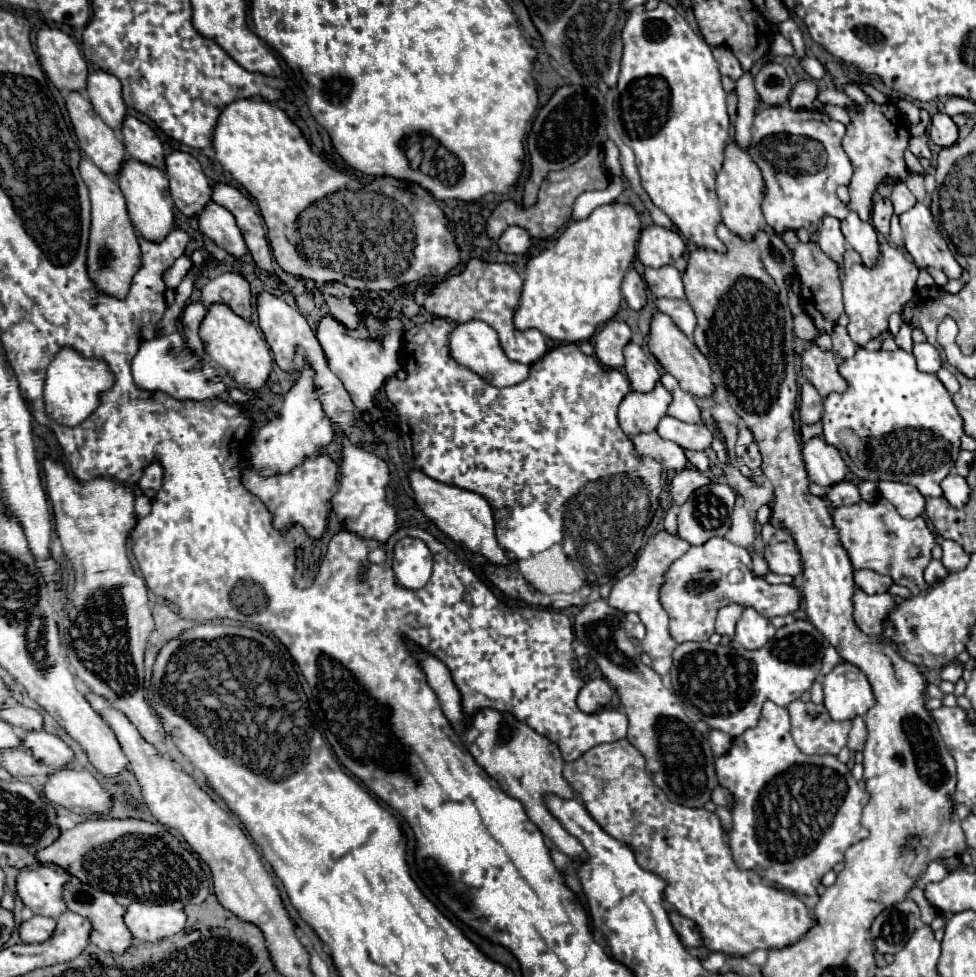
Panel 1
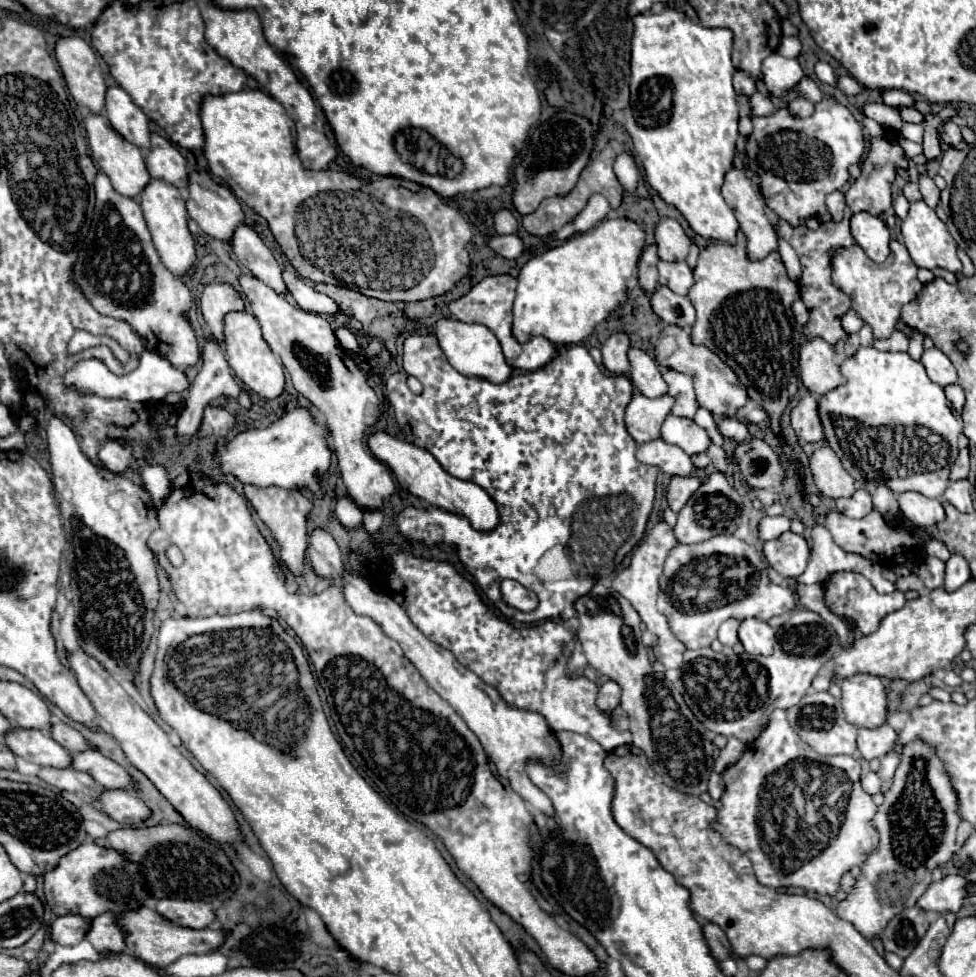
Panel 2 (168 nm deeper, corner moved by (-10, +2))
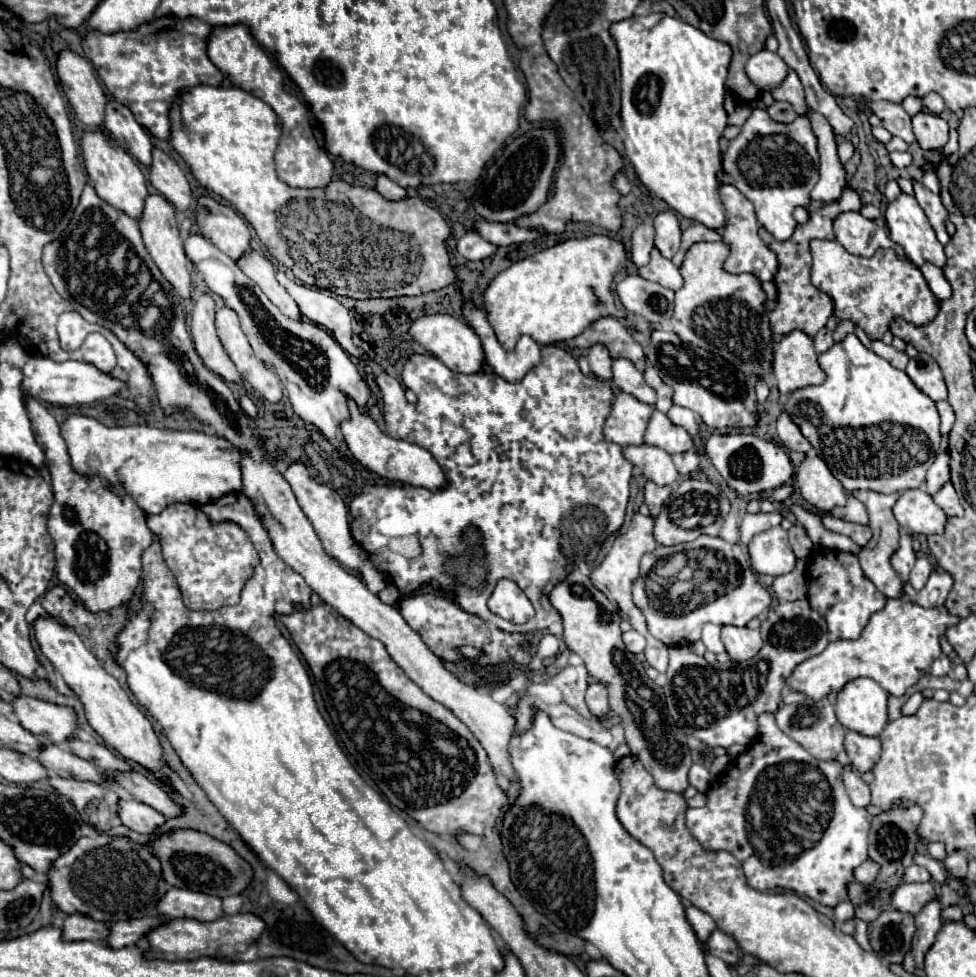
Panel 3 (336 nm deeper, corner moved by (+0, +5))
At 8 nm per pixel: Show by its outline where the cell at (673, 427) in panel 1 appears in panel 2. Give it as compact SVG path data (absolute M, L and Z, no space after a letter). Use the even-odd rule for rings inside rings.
M669 414L661 426L661 438L667 444L679 446L685 454L693 456L699 452L705 452L711 444L707 432L697 426L693 420L689 418L677 418L673 414Z

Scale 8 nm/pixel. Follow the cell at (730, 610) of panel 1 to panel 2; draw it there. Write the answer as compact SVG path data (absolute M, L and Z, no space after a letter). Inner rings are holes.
M727 620L719 626L717 638L723 646L735 646L737 644L737 628L739 628L739 620Z

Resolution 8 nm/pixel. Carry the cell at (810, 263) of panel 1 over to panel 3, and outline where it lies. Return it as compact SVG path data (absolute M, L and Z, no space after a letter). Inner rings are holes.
M847 185L839 201L829 203L829 205L823 205L821 209L813 211L811 217L809 217L809 221L805 225L797 225L797 229L793 231L793 235L787 241L775 241L773 235L765 227L759 227L761 239L777 253L777 259L779 259L779 269L777 269L777 275L775 275L775 285L779 289L779 297L777 297L779 307L769 313L769 317L773 319L773 331L775 333L787 335L787 333L791 333L795 329L801 329L809 337L815 337L817 331L827 325L829 317L833 315L833 301L831 301L831 297L827 293L823 293L821 289L817 289L811 283L809 241L811 239L835 239L831 221L839 213L843 213L843 211L861 211L861 207L863 207L861 197Z

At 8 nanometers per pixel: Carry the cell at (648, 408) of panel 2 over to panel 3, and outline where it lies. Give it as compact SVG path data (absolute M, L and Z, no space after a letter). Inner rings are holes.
M621 391L613 403L611 415L605 421L605 439L621 447L645 443L643 435L653 411L653 405L647 405L633 395Z

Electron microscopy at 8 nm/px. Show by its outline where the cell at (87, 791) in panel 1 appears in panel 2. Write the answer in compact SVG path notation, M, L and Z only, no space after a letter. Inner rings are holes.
M127 790L105 792L101 794L99 802L103 806L103 812L121 824L135 826L151 816L151 810L145 806L145 802L137 794Z

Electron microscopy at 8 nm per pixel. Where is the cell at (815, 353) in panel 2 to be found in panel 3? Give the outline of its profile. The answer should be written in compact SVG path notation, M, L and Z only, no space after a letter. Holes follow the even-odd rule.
M791 331L777 345L773 353L773 373L781 393L793 393L825 381L825 371L817 361L813 339L803 331Z

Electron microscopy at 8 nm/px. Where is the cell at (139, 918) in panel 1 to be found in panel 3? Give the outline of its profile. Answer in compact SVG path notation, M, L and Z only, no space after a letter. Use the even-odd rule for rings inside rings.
M169 889L157 905L157 911L165 919L187 917L197 921L215 921L223 915L219 897L185 889Z

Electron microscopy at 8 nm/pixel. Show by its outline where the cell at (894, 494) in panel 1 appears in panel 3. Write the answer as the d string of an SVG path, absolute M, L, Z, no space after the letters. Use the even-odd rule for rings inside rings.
M923 489L903 491L893 507L897 523L913 533L933 535L945 529L947 515Z

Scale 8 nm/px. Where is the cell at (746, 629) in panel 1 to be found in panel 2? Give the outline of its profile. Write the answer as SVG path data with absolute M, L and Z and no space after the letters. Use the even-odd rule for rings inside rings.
M747 618L739 626L739 642L743 644L747 654L767 656L773 652L777 638L775 638L775 630L767 622Z

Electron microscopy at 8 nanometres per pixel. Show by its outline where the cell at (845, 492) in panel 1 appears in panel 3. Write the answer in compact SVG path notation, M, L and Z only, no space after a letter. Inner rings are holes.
M853 495L847 497L847 505L835 507L835 509L831 511L831 515L833 515L833 517L839 517L839 519L845 519L845 521L861 523L861 525L867 523L867 509L865 509L865 505L863 505L857 497L853 497Z

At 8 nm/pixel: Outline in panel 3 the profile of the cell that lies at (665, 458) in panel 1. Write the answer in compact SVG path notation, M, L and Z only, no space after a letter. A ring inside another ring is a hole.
M629 445L623 449L623 455L649 479L657 485L673 485L679 481L679 471L673 463L673 457L655 445Z

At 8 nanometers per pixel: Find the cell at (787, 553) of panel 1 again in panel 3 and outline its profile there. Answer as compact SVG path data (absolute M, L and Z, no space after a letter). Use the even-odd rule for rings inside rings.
M773 527L759 533L749 543L751 565L757 573L765 575L785 575L795 569L795 553L789 547L787 531L783 527Z

